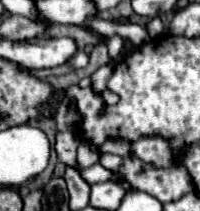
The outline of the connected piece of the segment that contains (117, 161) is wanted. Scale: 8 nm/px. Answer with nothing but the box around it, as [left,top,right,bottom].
[99,154,123,170]

